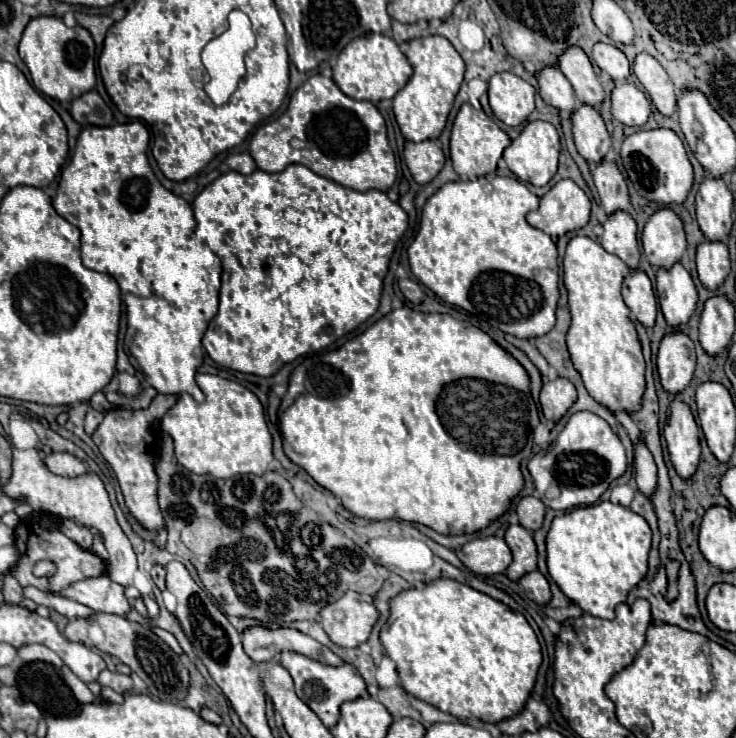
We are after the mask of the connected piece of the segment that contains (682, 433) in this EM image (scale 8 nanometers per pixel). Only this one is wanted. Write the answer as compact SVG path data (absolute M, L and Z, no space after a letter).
M674 400L670 404L670 418L664 426L664 438L676 474L684 480L692 478L700 458L700 440L696 420L682 400Z

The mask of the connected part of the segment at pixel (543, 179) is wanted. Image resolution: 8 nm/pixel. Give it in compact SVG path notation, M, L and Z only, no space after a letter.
M536 120L528 122L526 128L520 132L520 136L512 140L512 144L504 150L504 162L522 182L530 182L532 186L546 186L550 178L556 174L558 154L560 154L560 138L556 128L550 122Z

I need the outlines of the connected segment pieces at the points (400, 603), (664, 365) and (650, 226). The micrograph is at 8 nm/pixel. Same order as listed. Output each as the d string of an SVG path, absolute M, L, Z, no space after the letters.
M450 578L426 584L422 590L410 588L390 600L390 620L380 630L384 654L394 660L402 688L414 698L450 712L462 720L500 722L524 708L542 662L540 642L528 620L506 604Z
M680 332L666 336L660 342L656 368L664 392L682 392L690 384L696 368L696 352L692 340Z
M668 208L652 214L642 232L642 248L654 268L672 268L686 252L682 220Z

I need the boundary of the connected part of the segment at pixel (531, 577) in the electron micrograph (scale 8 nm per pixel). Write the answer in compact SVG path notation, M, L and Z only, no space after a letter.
M538 570L524 574L524 576L520 578L520 586L524 588L526 596L528 596L530 600L538 602L538 604L546 604L546 602L550 600L550 596L552 596L546 578L544 578Z

